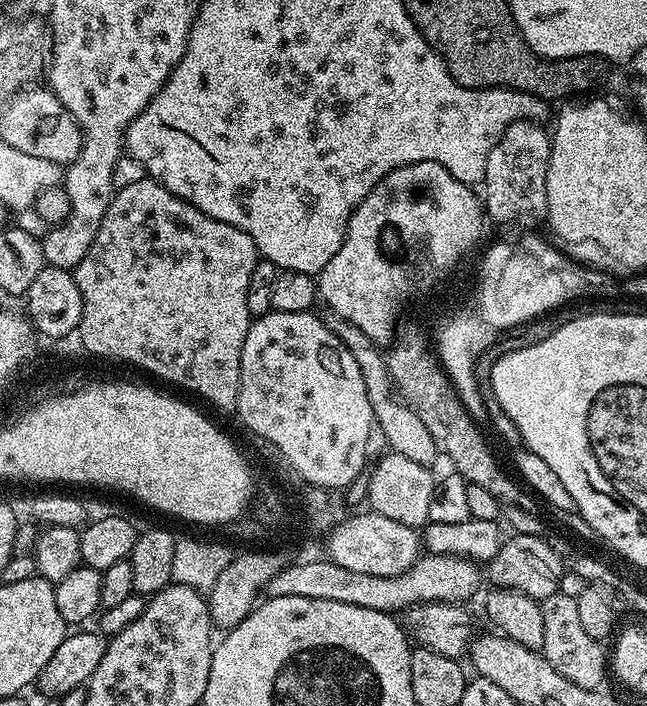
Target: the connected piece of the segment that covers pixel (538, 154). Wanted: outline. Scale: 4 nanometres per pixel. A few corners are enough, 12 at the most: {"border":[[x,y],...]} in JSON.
{"border":[[515,120],[486,158],[482,203],[500,224],[548,207],[552,137]]}

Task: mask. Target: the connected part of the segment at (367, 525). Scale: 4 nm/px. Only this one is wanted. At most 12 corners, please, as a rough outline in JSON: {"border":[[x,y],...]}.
{"border":[[360,510],[327,533],[327,559],[357,574],[402,574],[422,536]]}

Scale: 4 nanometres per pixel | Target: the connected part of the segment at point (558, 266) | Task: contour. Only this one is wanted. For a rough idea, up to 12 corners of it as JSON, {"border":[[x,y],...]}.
{"border":[[547,235],[492,244],[484,316],[511,330],[581,300],[619,297],[612,272]]}

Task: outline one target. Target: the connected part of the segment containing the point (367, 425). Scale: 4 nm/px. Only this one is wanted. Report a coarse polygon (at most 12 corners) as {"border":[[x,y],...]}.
{"border":[[315,311],[242,342],[235,411],[306,483],[365,471],[374,406]]}

